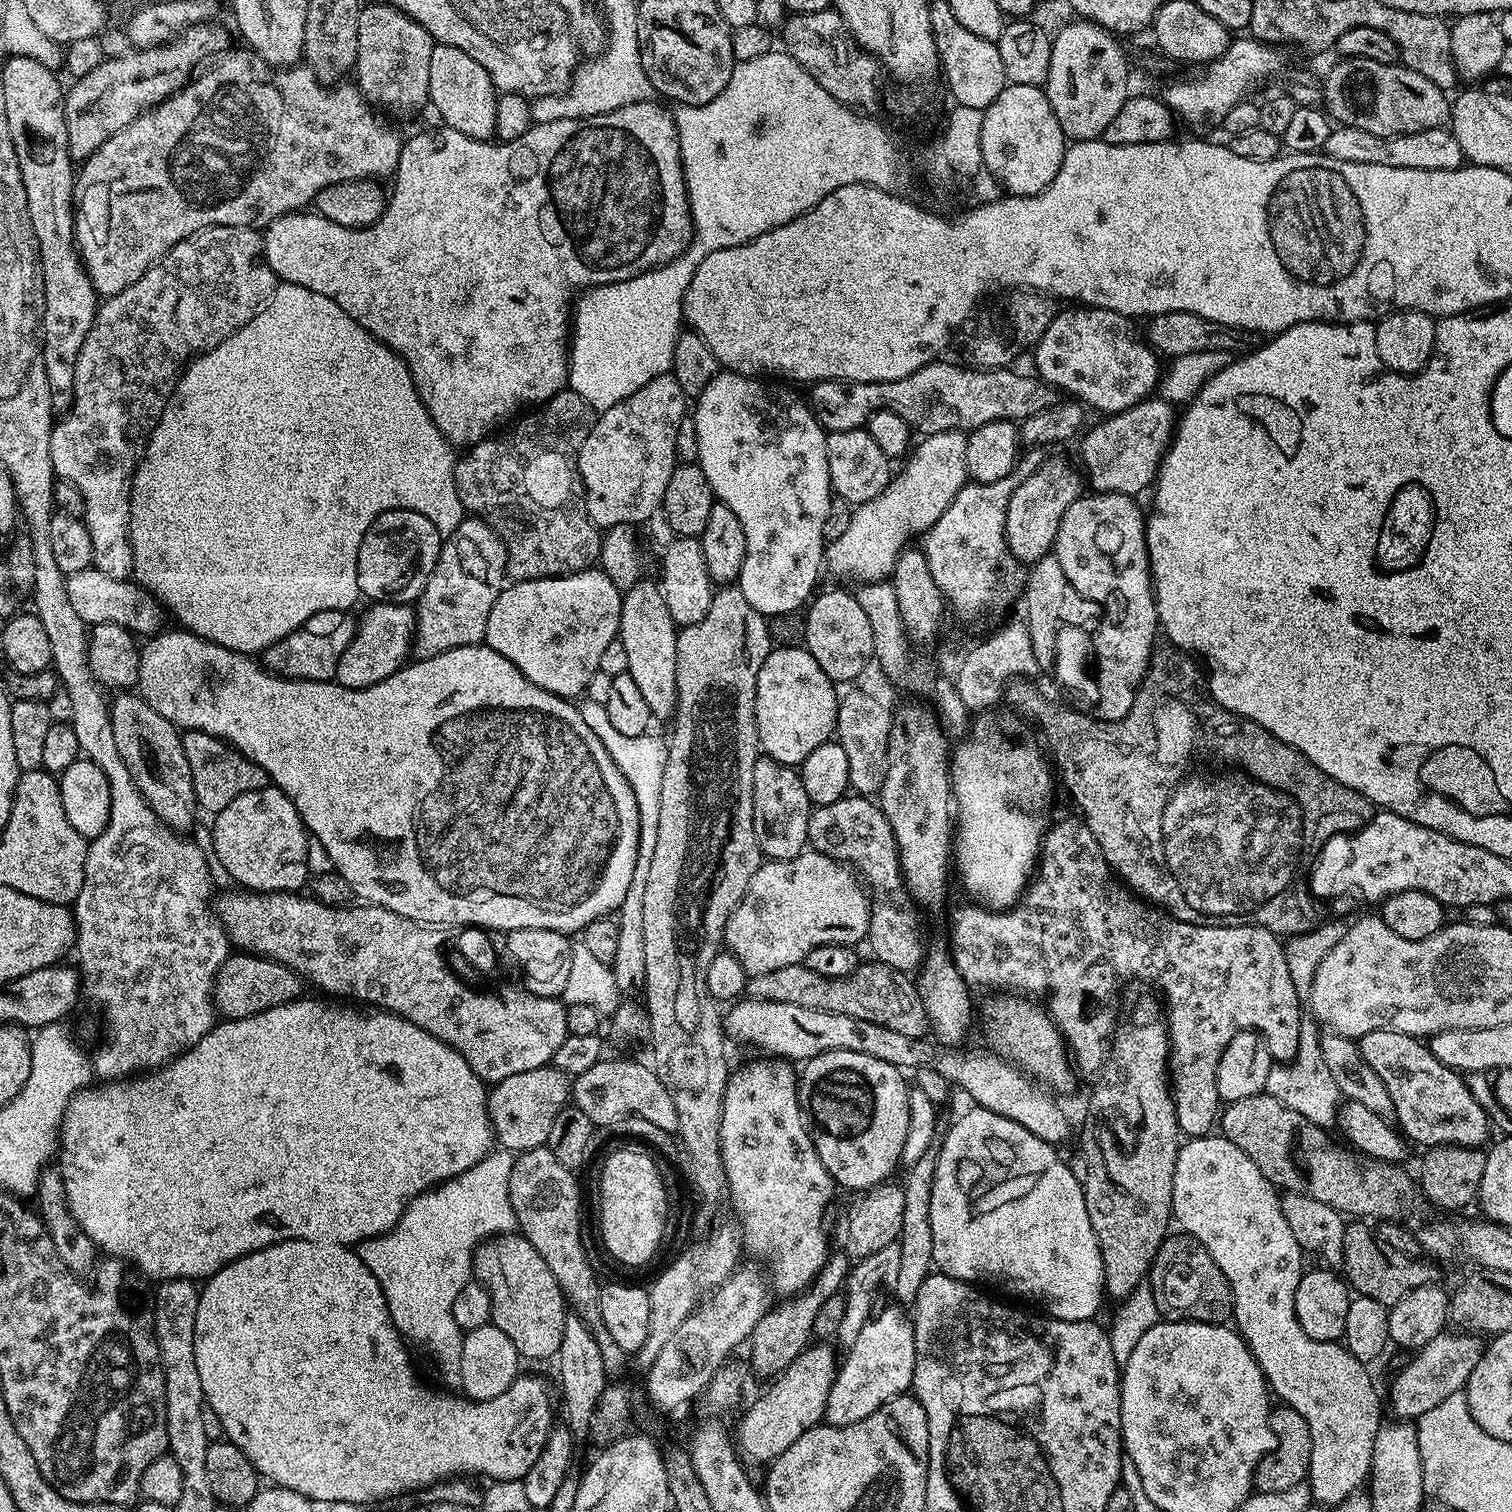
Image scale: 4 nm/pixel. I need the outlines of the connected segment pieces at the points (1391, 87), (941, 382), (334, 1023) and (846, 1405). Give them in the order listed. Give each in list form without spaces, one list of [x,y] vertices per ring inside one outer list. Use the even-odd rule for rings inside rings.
[[[1345,56],[1337,61],[1325,74],[1324,84],[1322,80],[1322,108],[1337,125],[1355,126],[1358,130],[1366,130],[1369,134],[1379,136],[1401,136],[1418,134],[1418,130],[1443,128],[1449,123],[1452,114],[1449,93],[1434,86],[1430,78],[1422,78],[1422,74],[1405,68],[1403,63],[1383,64],[1370,62],[1370,58],[1352,56]]]
[[[933,362],[924,364],[922,370],[916,370],[906,378],[898,378],[894,382],[850,382],[849,380],[817,380],[811,385],[812,393],[806,399],[812,405],[812,412],[818,418],[824,431],[841,432],[864,428],[868,419],[878,410],[890,410],[890,414],[898,414],[912,427],[913,433],[929,436],[939,432],[963,432],[965,434],[978,426],[986,426],[986,422],[1010,420],[1019,422],[1034,414],[1042,414],[1042,410],[1053,408],[1058,402],[1057,389],[1044,383],[1035,375],[1023,376],[1020,372],[1012,372],[1011,367],[990,368],[981,370],[971,366],[959,368],[956,364],[940,364]]]
[[[320,998],[324,1000],[308,999],[292,1000],[289,1004],[274,1006],[274,1010],[262,1010],[262,1014],[254,1014],[250,1018],[242,1018],[241,1020],[221,1019],[216,1027],[211,1032],[207,1032],[195,1046],[183,1052],[181,1056],[176,1057],[172,1063],[165,1064],[163,1068],[157,1068],[147,1074],[137,1075],[135,1078],[121,1078],[115,1082],[100,1082],[95,1086],[83,1088],[82,1091],[74,1094],[74,1098],[70,1098],[70,1102],[64,1111],[64,1120],[60,1123],[60,1138],[58,1141],[59,1174],[64,1179],[64,1185],[66,1186],[66,1198],[68,1199],[70,1214],[74,1214],[78,1226],[82,1226],[82,1230],[96,1243],[97,1249],[101,1253],[125,1261],[131,1267],[133,1264],[138,1271],[153,1276],[156,1282],[166,1280],[200,1282],[213,1276],[218,1270],[222,1270],[227,1264],[237,1260],[239,1256],[249,1256],[251,1252],[257,1252],[271,1244],[280,1244],[283,1240],[309,1240],[310,1242],[326,1242],[327,1244],[347,1242],[349,1245],[358,1246],[364,1240],[389,1232],[400,1220],[400,1215],[407,1210],[410,1201],[420,1195],[421,1192],[426,1192],[430,1186],[435,1186],[445,1180],[456,1179],[493,1151],[492,1123],[488,1117],[489,1089],[486,1087],[485,1081],[481,1080],[478,1074],[474,1074],[474,1070],[470,1070],[466,1058],[462,1058],[462,1054],[458,1054],[458,1050],[446,1046],[446,1042],[434,1038],[434,1034],[426,1034],[426,1030],[422,1030],[422,1026],[414,1026],[414,1022],[396,1016],[393,1012],[385,1012],[371,1006],[357,1006],[352,1002],[333,1002],[328,998]]]
[[[900,1306],[888,1308],[885,1312],[877,1311],[866,1326],[862,1326],[858,1338],[847,1345],[848,1357],[836,1369],[836,1377],[830,1386],[830,1398],[826,1398],[824,1420],[834,1426],[850,1426],[854,1422],[862,1422],[862,1418],[870,1418],[886,1402],[895,1396],[903,1396],[911,1389],[914,1378],[914,1362],[916,1361],[916,1342],[912,1320],[904,1317],[905,1309]]]

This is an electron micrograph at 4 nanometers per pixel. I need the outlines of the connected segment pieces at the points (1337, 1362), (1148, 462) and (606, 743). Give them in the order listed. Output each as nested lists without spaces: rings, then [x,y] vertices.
[[[1209,1134],[1206,1136],[1194,1136],[1185,1139],[1180,1146],[1180,1153],[1176,1159],[1174,1166],[1174,1194],[1172,1195],[1172,1215],[1175,1223],[1181,1224],[1183,1231],[1194,1237],[1198,1242],[1202,1242],[1202,1246],[1206,1246],[1206,1250],[1210,1254],[1210,1258],[1214,1258],[1214,1262],[1218,1262],[1218,1270],[1222,1270],[1222,1274],[1226,1274],[1226,1278],[1230,1282],[1230,1290],[1232,1291],[1232,1320],[1234,1327],[1239,1332],[1240,1337],[1246,1342],[1246,1346],[1254,1354],[1254,1358],[1258,1362],[1258,1366],[1262,1370],[1264,1379],[1268,1381],[1268,1387],[1274,1393],[1277,1401],[1283,1402],[1287,1407],[1298,1410],[1298,1414],[1302,1414],[1302,1418],[1306,1418],[1306,1426],[1310,1426],[1310,1466],[1308,1467],[1307,1482],[1312,1488],[1312,1498],[1317,1505],[1325,1504],[1331,1506],[1340,1504],[1348,1496],[1357,1495],[1360,1488],[1365,1487],[1366,1481],[1369,1479],[1372,1470],[1372,1455],[1374,1454],[1374,1438],[1378,1434],[1382,1417],[1380,1417],[1380,1400],[1382,1404],[1382,1396],[1376,1393],[1376,1384],[1372,1381],[1372,1376],[1367,1372],[1365,1361],[1351,1355],[1343,1343],[1340,1342],[1318,1342],[1314,1338],[1310,1338],[1310,1334],[1306,1334],[1302,1330],[1302,1326],[1296,1317],[1294,1310],[1294,1294],[1298,1290],[1298,1282],[1302,1273],[1305,1271],[1304,1259],[1305,1253],[1300,1247],[1298,1238],[1294,1238],[1293,1232],[1290,1230],[1286,1218],[1282,1215],[1282,1206],[1280,1205],[1281,1193],[1278,1191],[1277,1185],[1272,1184],[1266,1174],[1262,1174],[1262,1170],[1258,1170],[1258,1166],[1254,1166],[1254,1162],[1246,1154],[1242,1154],[1242,1150],[1238,1150],[1238,1146],[1234,1146],[1234,1142],[1230,1142],[1222,1134]]]
[[[1149,398],[1101,420],[1104,420],[1101,424],[1089,427],[1079,441],[1079,467],[1086,477],[1087,487],[1089,484],[1093,493],[1113,492],[1139,497],[1139,492],[1155,481],[1160,470],[1160,463],[1178,427],[1177,409],[1169,400]]]
[[[584,698],[579,701],[578,707],[582,719],[586,721],[586,726],[590,726],[590,730],[598,736],[598,742],[602,742],[606,754],[610,754],[610,758],[614,758],[614,766],[618,766],[618,770],[622,770],[626,782],[630,782],[630,790],[634,790],[634,798],[638,802],[638,818],[640,819],[638,862],[634,866],[634,878],[630,882],[630,890],[626,890],[626,898],[618,909],[618,919],[616,920],[618,926],[618,954],[614,954],[611,962],[614,982],[620,987],[621,993],[628,994],[631,993],[628,992],[631,988],[639,989],[641,987],[644,980],[644,971],[646,970],[646,950],[642,942],[642,898],[646,894],[646,878],[650,878],[650,860],[654,858],[654,845],[658,842],[658,809],[660,809],[662,774],[666,770],[668,746],[663,739],[660,741],[658,737],[652,736],[653,734],[631,736],[614,730],[614,726],[610,722],[610,714],[606,714],[604,706],[598,702],[590,702],[587,698]]]

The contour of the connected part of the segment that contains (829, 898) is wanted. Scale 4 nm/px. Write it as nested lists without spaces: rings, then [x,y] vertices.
[[[805,850],[789,860],[768,860],[750,878],[750,886],[742,902],[730,914],[724,927],[723,943],[727,951],[742,962],[749,976],[782,970],[782,966],[803,964],[810,950],[827,944],[856,946],[867,937],[870,926],[870,897],[857,873],[847,863]]]

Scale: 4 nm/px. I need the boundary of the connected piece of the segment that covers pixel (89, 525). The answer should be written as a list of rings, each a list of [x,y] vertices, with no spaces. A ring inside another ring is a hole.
[[[210,226],[190,234],[182,242],[175,244],[161,260],[156,261],[134,282],[134,286],[126,286],[122,294],[107,297],[97,307],[96,317],[90,326],[90,334],[86,334],[86,342],[82,342],[82,350],[78,354],[78,362],[74,366],[74,390],[72,391],[72,405],[63,413],[64,416],[55,421],[50,434],[50,462],[53,473],[57,477],[69,480],[77,488],[84,499],[84,510],[82,519],[86,530],[90,532],[90,546],[92,547],[91,567],[97,568],[110,578],[127,580],[133,575],[132,571],[132,543],[130,542],[130,490],[132,489],[132,476],[136,472],[136,465],[139,464],[141,456],[144,455],[144,448],[148,444],[148,437],[152,435],[152,428],[158,422],[166,402],[176,389],[176,381],[180,379],[181,372],[196,359],[202,352],[214,350],[230,334],[234,334],[254,314],[264,309],[268,299],[278,287],[278,278],[270,270],[270,266],[262,255],[262,236],[257,229],[250,226]]]

